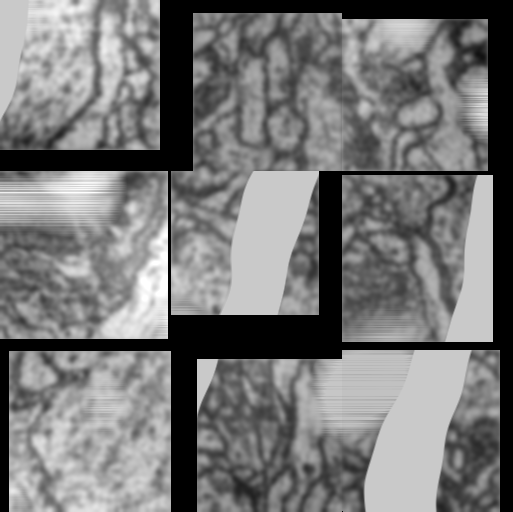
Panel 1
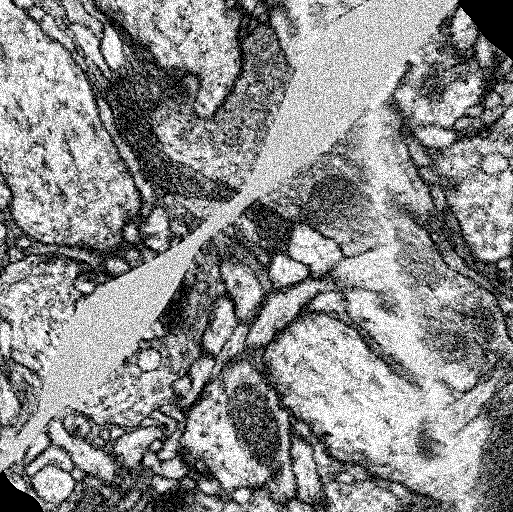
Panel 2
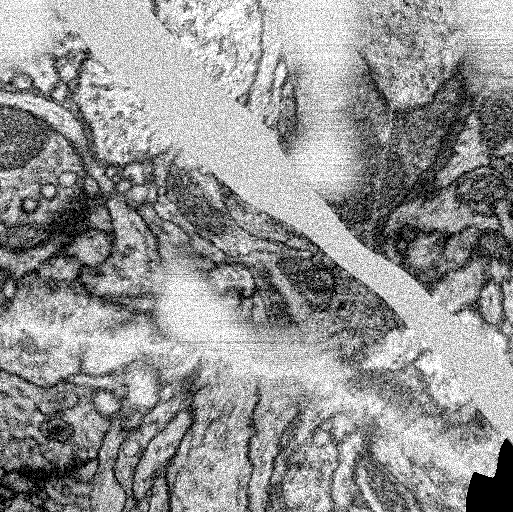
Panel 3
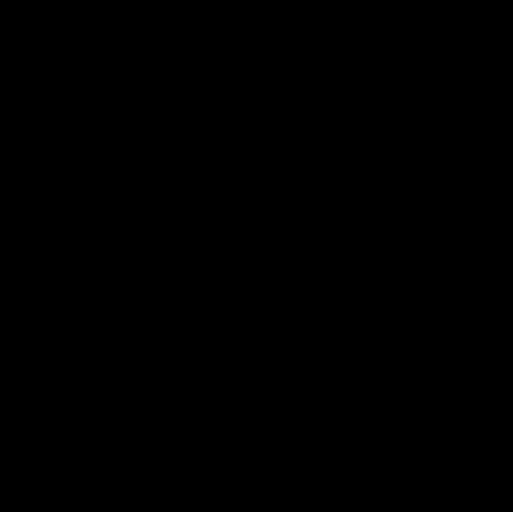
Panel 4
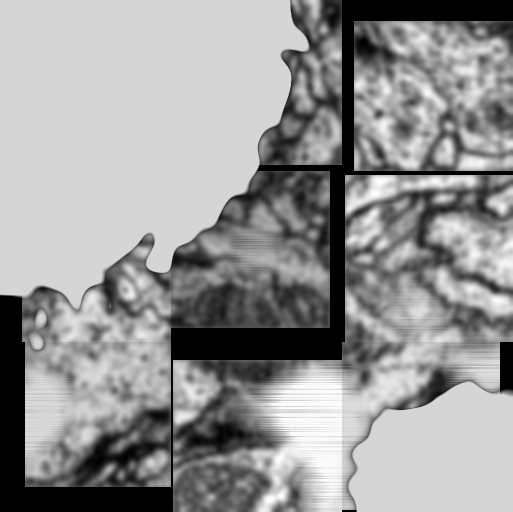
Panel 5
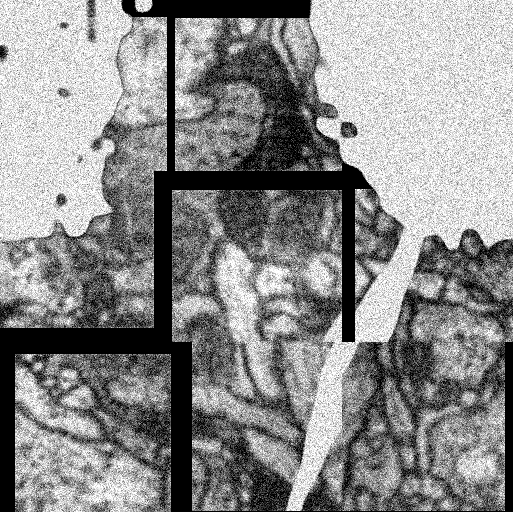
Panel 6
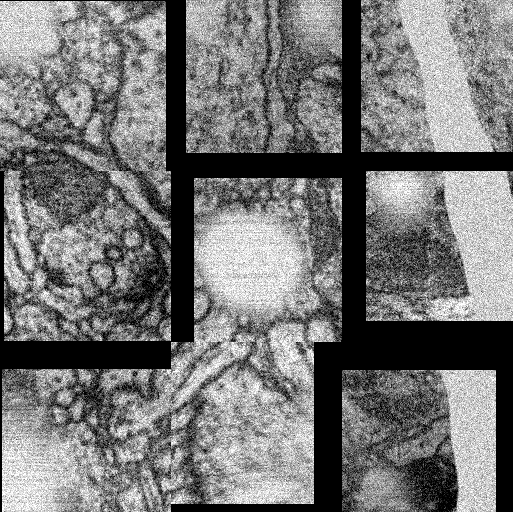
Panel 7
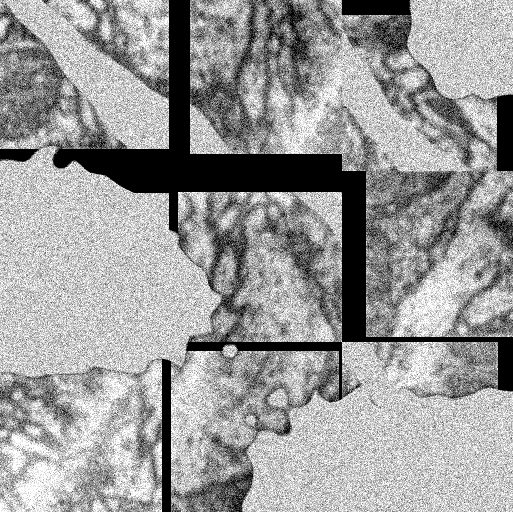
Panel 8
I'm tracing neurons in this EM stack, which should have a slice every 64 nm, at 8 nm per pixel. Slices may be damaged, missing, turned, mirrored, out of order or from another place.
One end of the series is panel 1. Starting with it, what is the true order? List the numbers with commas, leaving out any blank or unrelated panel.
1, 8, 5, 3, 7, 6, 2

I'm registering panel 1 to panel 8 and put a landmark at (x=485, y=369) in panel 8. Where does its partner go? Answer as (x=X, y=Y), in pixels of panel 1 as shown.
(x=40, y=253)

